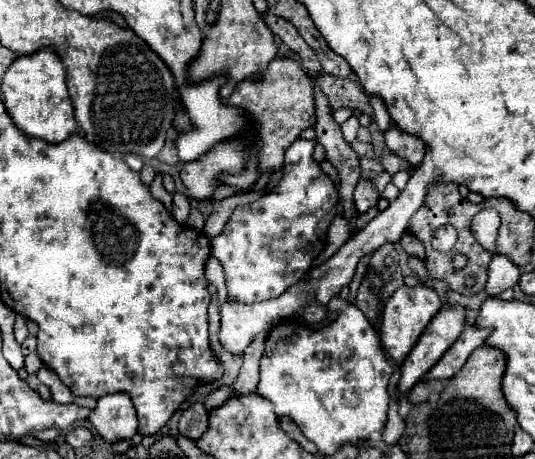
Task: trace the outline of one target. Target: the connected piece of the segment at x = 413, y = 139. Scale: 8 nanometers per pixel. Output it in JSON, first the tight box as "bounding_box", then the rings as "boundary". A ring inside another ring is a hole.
{"bounding_box":[384,123,424,165],"boundary":[[[390,123],[388,131],[384,133],[384,141],[388,145],[388,149],[404,159],[408,159],[412,165],[418,165],[424,159],[424,143],[420,137],[404,133],[398,129],[398,125]]]}

